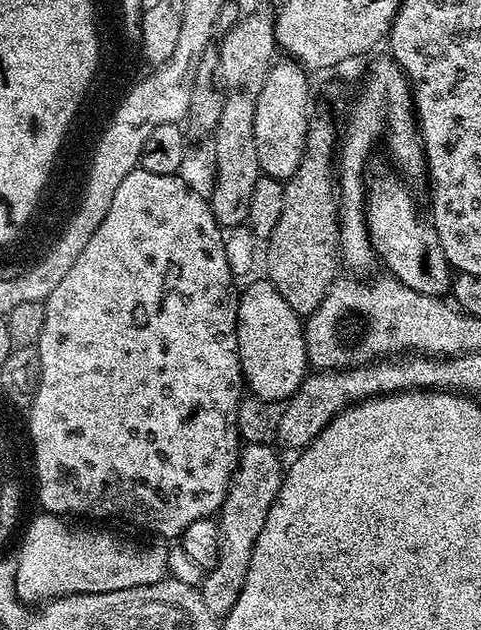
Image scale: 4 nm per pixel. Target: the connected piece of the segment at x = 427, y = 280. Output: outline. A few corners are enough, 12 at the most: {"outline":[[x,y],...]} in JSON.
{"outline":[[365,191],[378,262],[417,293],[446,296],[453,268],[411,191]]}

